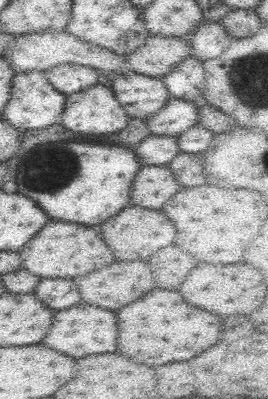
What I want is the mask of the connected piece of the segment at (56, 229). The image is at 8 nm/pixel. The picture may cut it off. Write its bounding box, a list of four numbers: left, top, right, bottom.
[18,220,114,278]

